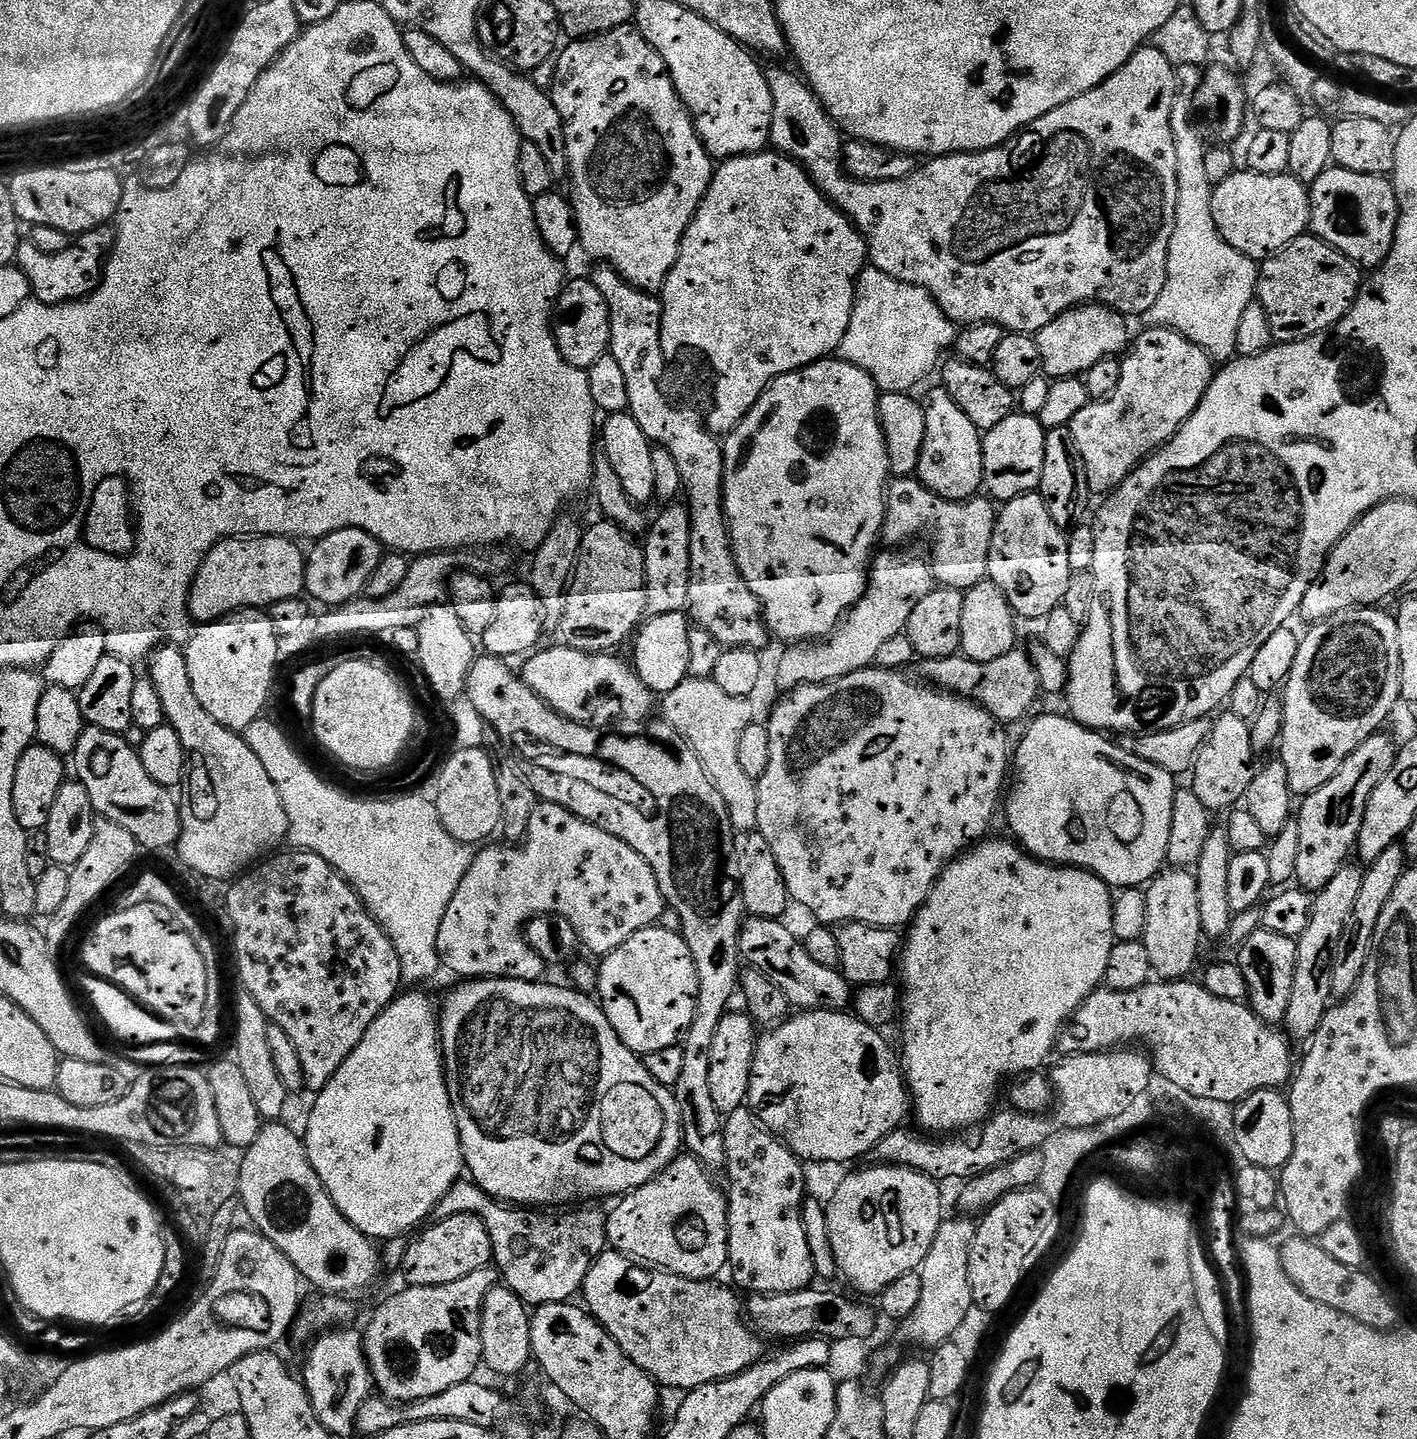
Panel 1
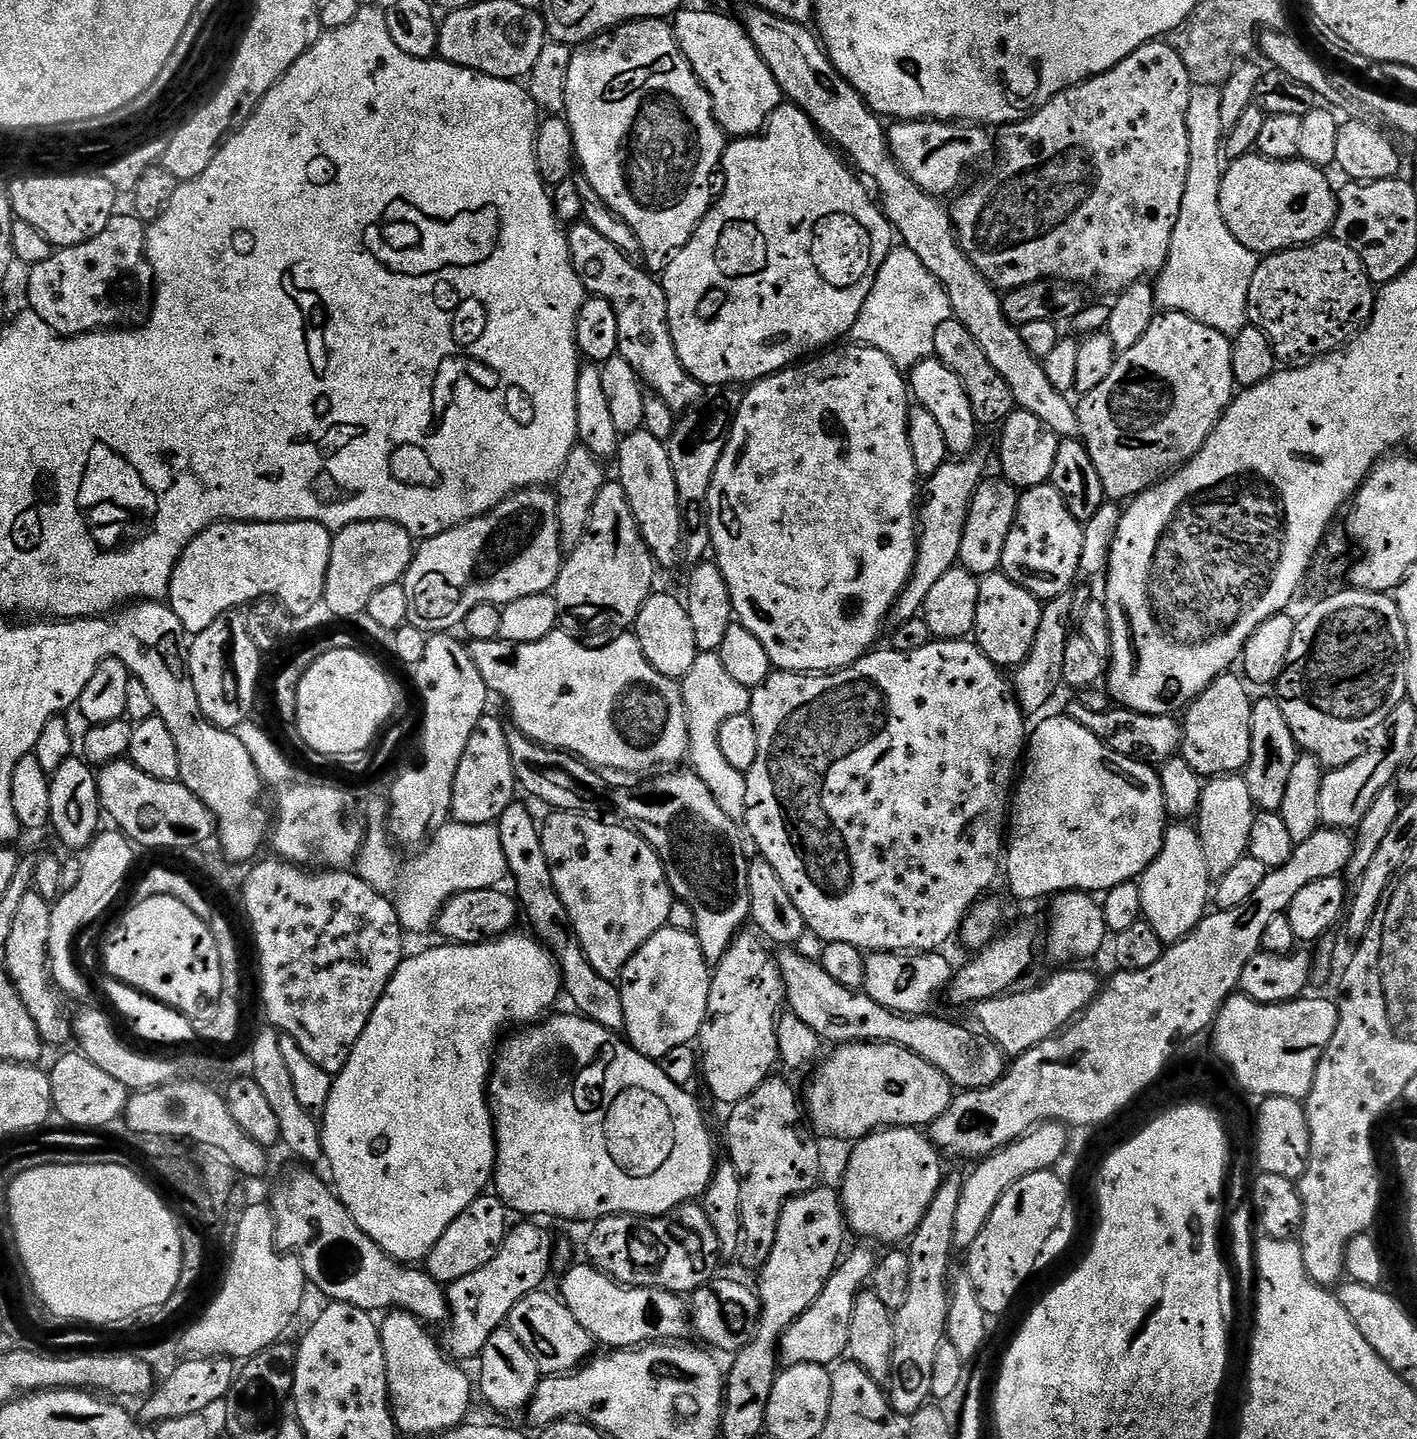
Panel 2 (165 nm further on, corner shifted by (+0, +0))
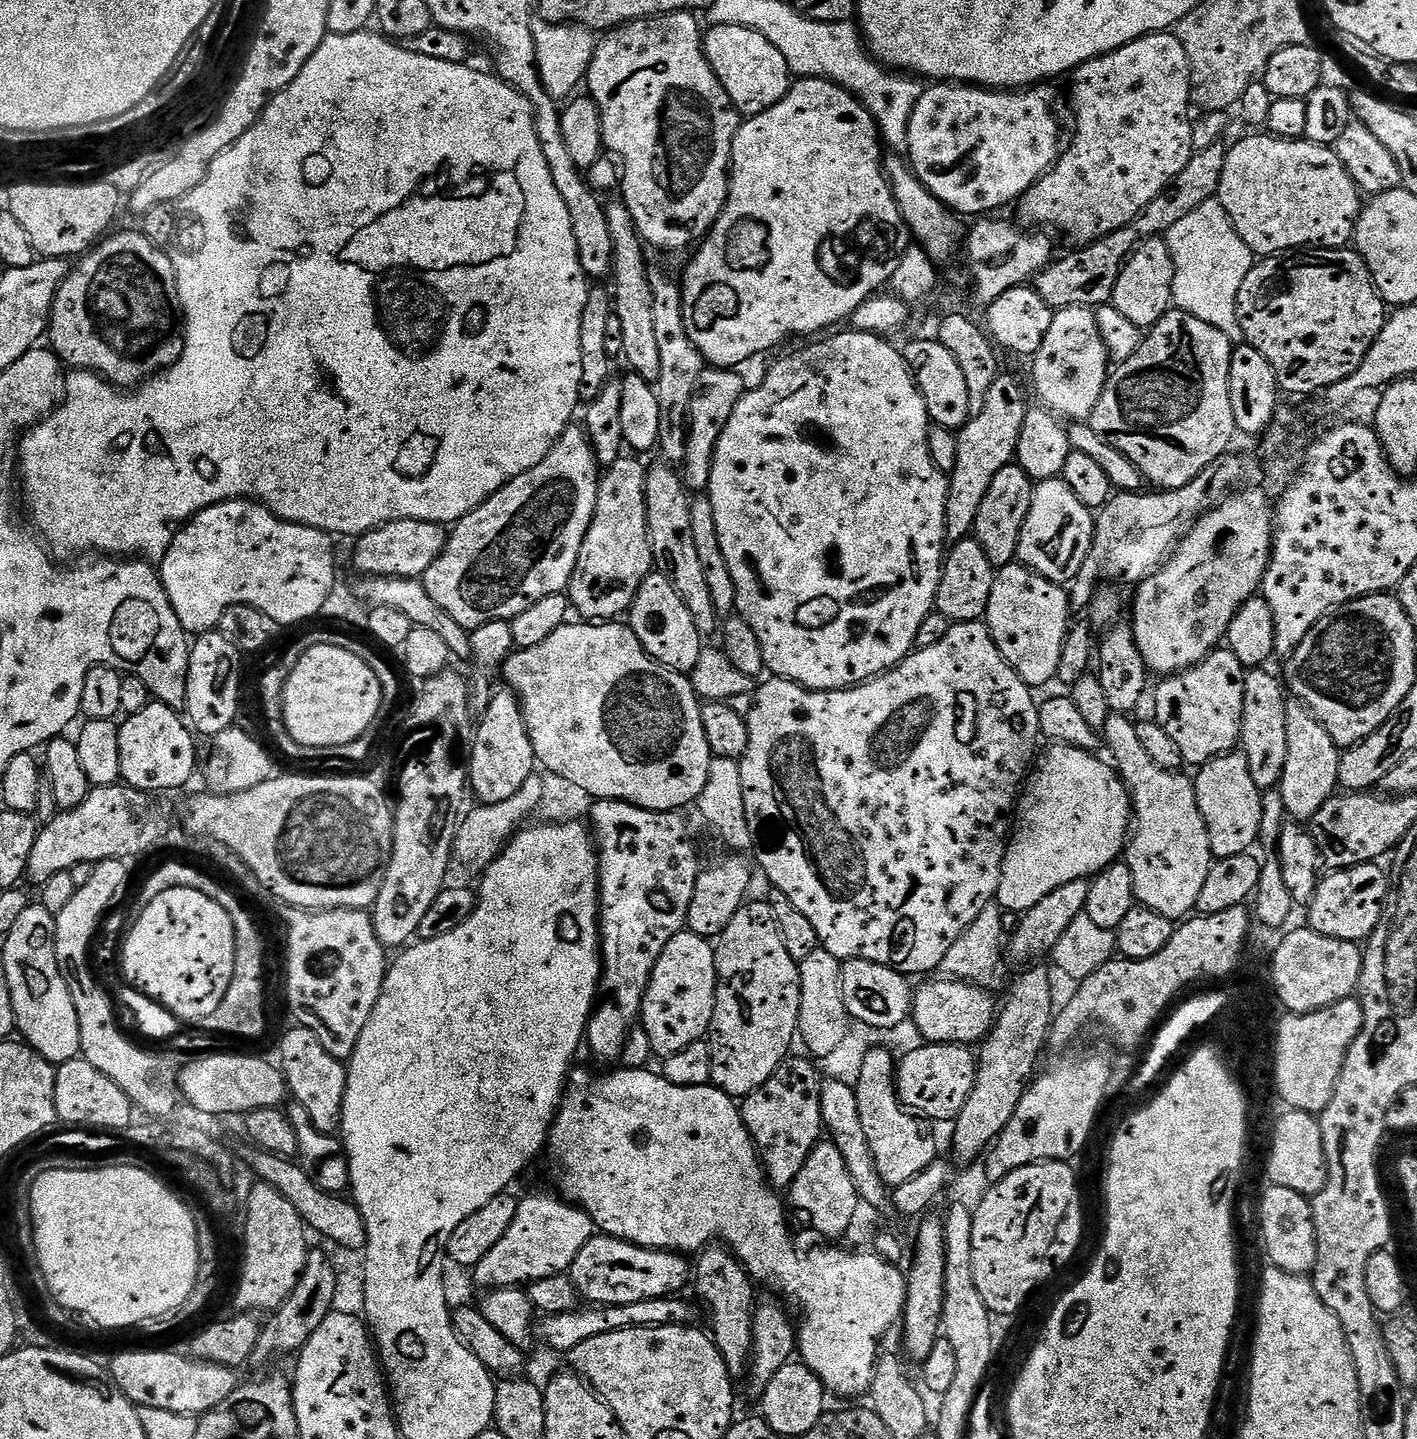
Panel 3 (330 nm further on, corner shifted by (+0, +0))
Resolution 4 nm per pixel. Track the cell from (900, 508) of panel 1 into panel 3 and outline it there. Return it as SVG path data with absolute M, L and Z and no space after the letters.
M1013 462L998 470L994 482L990 482L990 490L986 490L986 498L982 498L974 538L979 541L982 550L986 550L986 556L990 558L992 567L997 570L1005 568L1017 559L1018 538L1022 534L1026 514L1030 514L1033 487L1034 481L1028 471L1021 468L1019 463Z

